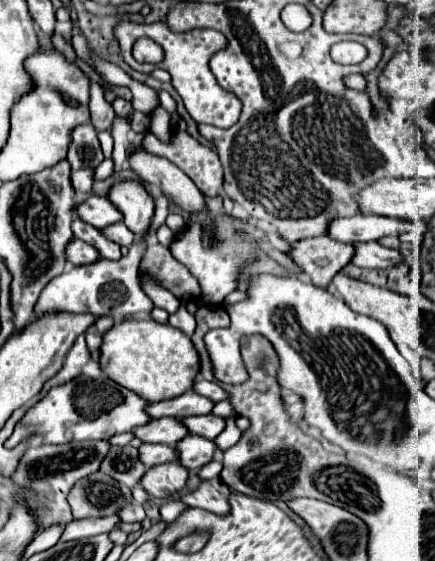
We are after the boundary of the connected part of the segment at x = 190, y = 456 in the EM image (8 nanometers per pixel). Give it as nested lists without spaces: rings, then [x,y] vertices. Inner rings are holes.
[[[190,435],[186,437],[186,441],[180,441],[176,445],[178,455],[180,455],[180,463],[186,465],[186,469],[190,471],[198,471],[200,467],[204,467],[206,463],[210,463],[214,459],[216,453],[216,443],[200,437],[200,435]]]

